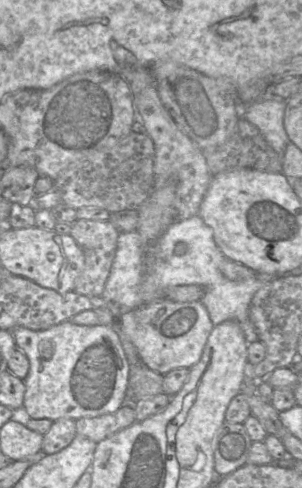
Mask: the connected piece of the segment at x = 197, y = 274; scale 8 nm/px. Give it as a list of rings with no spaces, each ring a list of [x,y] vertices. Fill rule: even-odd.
[[[198,215],[189,219],[176,221],[171,224],[165,233],[151,245],[145,245],[135,230],[132,232],[120,232],[117,240],[116,254],[112,263],[110,274],[106,281],[102,297],[114,303],[120,314],[149,304],[159,299],[165,299],[165,290],[173,286],[199,285],[204,288],[201,303],[206,307],[214,326],[227,320],[233,320],[241,327],[248,344],[258,341],[255,327],[249,319],[249,307],[254,294],[275,276],[263,276],[255,274],[243,281],[231,281],[223,276],[218,265],[226,258],[215,244],[213,230],[205,224]],[[178,242],[186,244],[187,249],[182,255],[174,254],[174,247]]]

